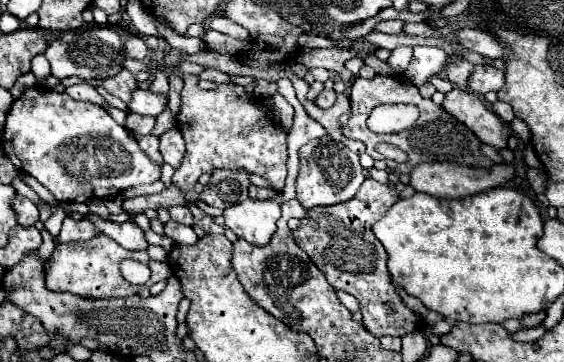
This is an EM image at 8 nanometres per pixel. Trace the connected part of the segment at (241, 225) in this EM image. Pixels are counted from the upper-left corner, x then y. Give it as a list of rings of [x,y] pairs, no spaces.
[[[288,181],[286,189],[274,199],[246,199],[224,209],[226,227],[248,243],[266,245],[276,231],[276,221],[280,219],[280,205],[284,203],[284,197],[296,197],[292,181]]]

